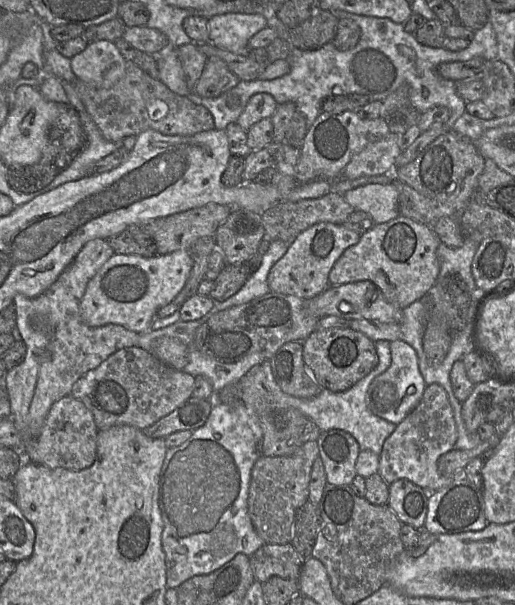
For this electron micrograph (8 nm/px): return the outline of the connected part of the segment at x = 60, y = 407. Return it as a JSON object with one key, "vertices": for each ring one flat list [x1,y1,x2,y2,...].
{"vertices":[[67,395,51,406,39,437,24,441,20,451,23,452,24,461,46,465,51,469,81,470,96,459,98,432,91,411,80,400]]}

